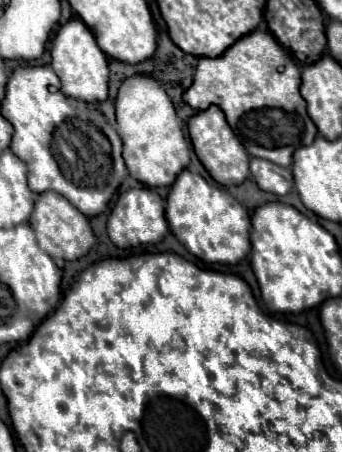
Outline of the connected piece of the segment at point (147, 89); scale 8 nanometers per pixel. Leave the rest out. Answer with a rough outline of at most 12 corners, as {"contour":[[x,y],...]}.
{"contour":[[123,81],[115,107],[129,175],[169,187],[189,165],[161,83]]}

